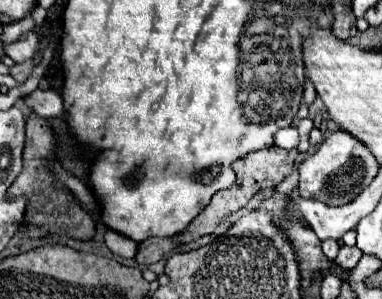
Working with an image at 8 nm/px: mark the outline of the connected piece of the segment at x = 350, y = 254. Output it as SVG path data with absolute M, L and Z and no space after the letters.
M341 246L339 250L339 256L337 256L337 264L343 268L343 270L353 270L359 262L359 258L363 256L363 252L355 246L355 248L349 248L349 246Z

